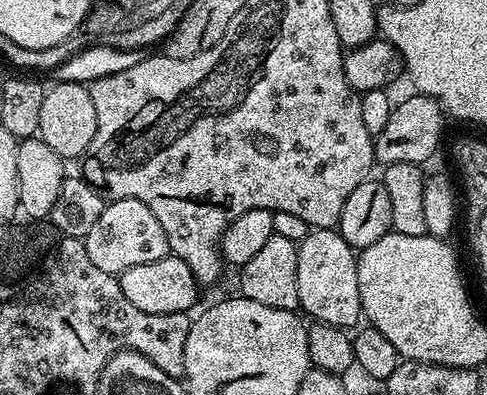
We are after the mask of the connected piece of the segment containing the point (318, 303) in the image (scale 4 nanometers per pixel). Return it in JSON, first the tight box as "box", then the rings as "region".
{"box":[296,229,362,330],"region":[[[312,229],[306,239],[297,244],[296,250],[300,309],[305,314],[308,312],[313,322],[351,330],[357,324],[355,321],[362,317],[358,295],[357,250],[350,248],[336,229]]]}

